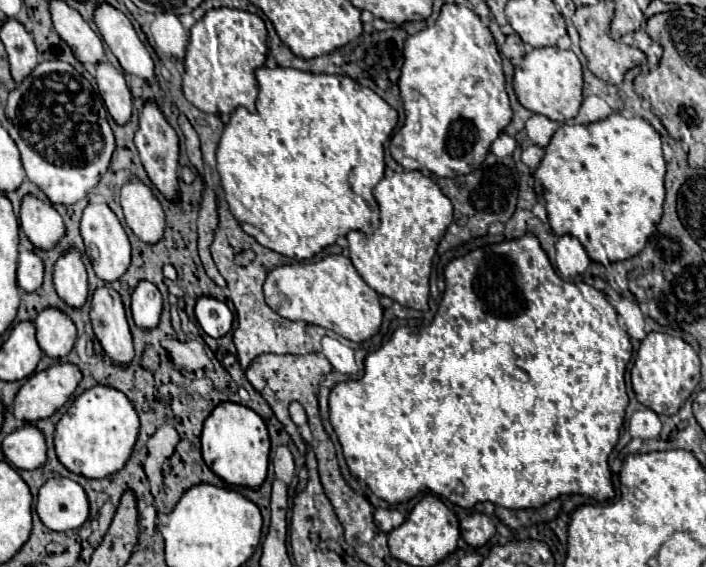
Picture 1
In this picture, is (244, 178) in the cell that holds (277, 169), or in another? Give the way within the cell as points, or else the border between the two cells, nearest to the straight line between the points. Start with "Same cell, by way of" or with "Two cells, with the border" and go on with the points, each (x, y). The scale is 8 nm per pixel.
Same cell, by way of (288, 179), (264, 186)

